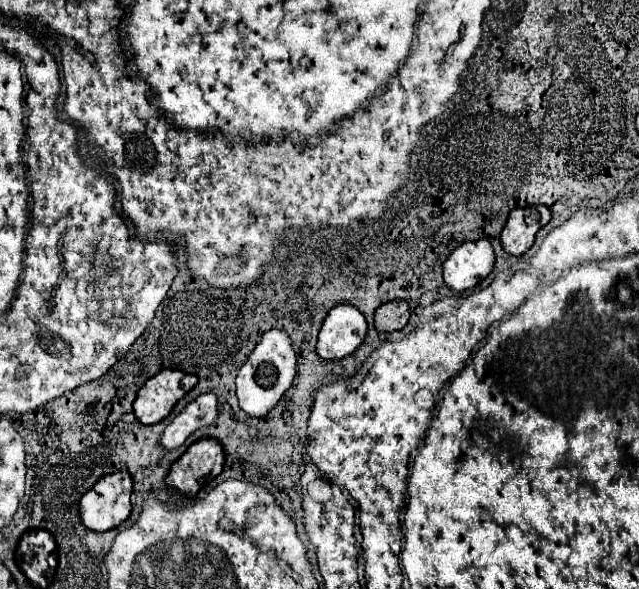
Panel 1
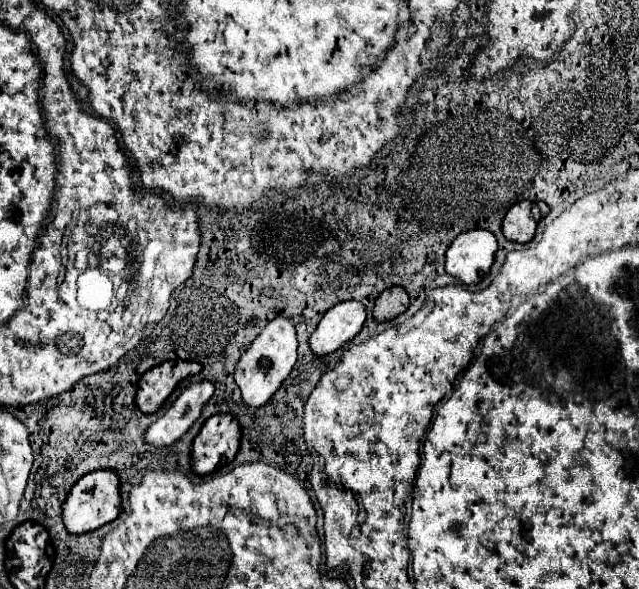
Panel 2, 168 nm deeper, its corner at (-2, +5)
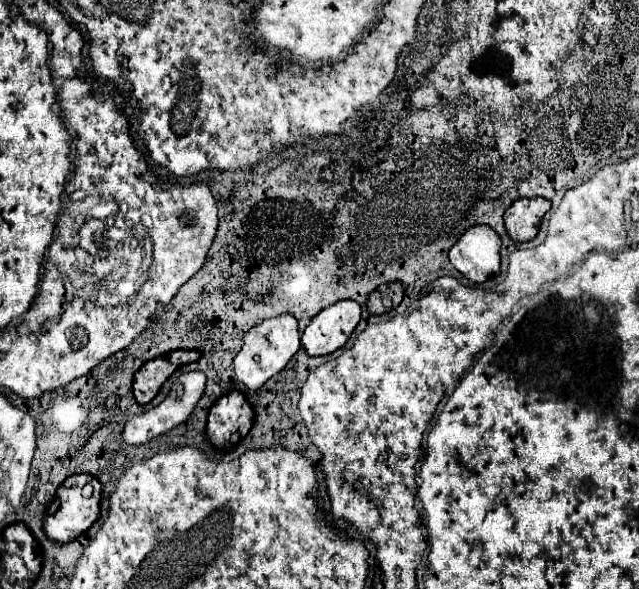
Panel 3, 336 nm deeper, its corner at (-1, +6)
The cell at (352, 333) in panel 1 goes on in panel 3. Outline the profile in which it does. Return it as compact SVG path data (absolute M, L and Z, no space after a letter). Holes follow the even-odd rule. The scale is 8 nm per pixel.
M339 300L333 306L321 310L305 328L301 342L309 356L331 354L349 340L351 332L359 324L361 306L353 300Z

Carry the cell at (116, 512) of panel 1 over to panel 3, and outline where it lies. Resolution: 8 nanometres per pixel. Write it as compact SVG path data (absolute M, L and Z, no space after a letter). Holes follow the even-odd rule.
M71 474L55 492L53 500L49 502L43 518L43 530L49 540L57 544L65 544L81 536L91 524L99 518L99 502L101 502L101 484L97 478L89 474Z

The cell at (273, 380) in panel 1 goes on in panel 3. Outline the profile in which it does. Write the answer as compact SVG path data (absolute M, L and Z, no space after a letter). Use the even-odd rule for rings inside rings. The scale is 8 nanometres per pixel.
M281 314L281 316L269 318L261 324L257 324L255 328L251 328L249 334L245 334L245 344L233 360L235 374L249 390L257 390L271 376L275 376L277 372L281 372L287 366L287 362L293 358L293 354L299 350L299 346L301 346L301 338L299 338L299 330L297 330L297 320L291 314Z

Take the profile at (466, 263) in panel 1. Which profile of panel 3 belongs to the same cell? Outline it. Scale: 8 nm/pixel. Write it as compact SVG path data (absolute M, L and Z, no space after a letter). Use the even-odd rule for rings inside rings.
M471 226L449 250L451 264L471 282L485 282L501 272L501 238L491 226Z

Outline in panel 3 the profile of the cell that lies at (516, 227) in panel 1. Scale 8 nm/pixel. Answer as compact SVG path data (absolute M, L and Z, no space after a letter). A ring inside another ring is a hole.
M521 198L515 200L507 210L505 210L505 228L507 234L515 242L527 242L535 238L539 232L539 224L543 220L543 214L551 208L551 202L545 198Z

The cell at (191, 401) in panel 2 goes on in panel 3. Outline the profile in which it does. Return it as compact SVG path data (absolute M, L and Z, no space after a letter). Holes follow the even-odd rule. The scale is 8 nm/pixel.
M185 372L183 374L183 384L177 384L177 386L173 384L169 396L159 406L155 406L155 408L147 410L147 412L137 414L137 416L127 420L127 424L125 424L123 432L121 432L123 442L127 442L127 444L145 444L151 438L155 438L155 436L167 432L167 430L175 428L177 424L185 422L189 418L189 414L193 412L197 400L201 398L203 390L205 390L205 374L203 372Z

